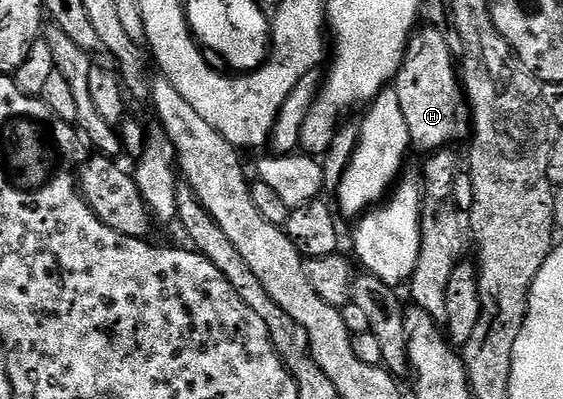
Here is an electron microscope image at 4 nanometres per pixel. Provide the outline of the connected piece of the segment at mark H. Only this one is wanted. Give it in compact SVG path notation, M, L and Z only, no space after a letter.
M419 26L406 45L406 58L392 84L400 97L404 121L408 121L410 142L422 153L449 148L457 139L465 140L472 124L456 63L450 60L450 47L438 31Z

